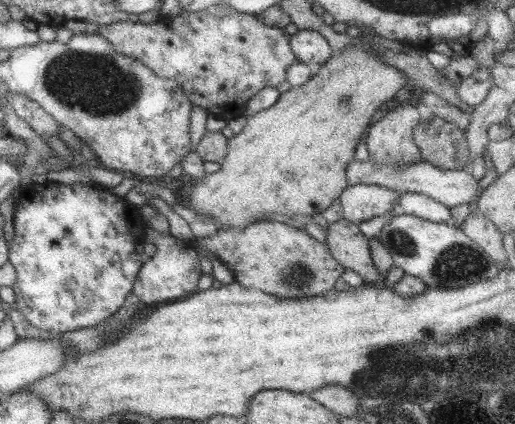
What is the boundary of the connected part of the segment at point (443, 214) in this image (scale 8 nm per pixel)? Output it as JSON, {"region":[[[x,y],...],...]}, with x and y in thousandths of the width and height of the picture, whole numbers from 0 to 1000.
{"region":[[[783,453],[773,467],[773,483],[783,505],[798,505],[802,514],[819,514],[833,524],[864,524],[872,533],[885,526],[876,512],[874,488],[810,453]]]}

